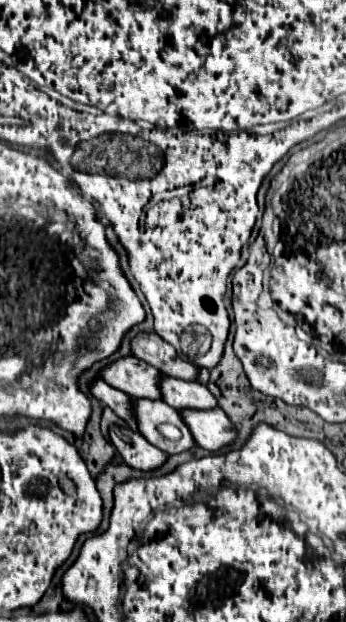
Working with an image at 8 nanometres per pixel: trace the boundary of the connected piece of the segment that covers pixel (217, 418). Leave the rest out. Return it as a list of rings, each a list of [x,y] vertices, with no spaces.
[[[220,408],[212,410],[178,410],[186,426],[190,428],[198,446],[206,450],[220,450],[236,436],[232,422]]]

